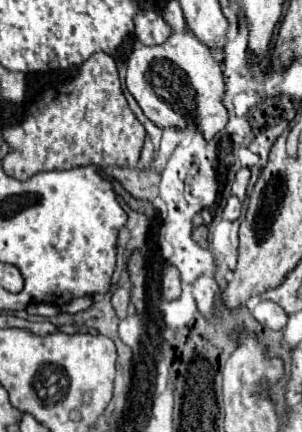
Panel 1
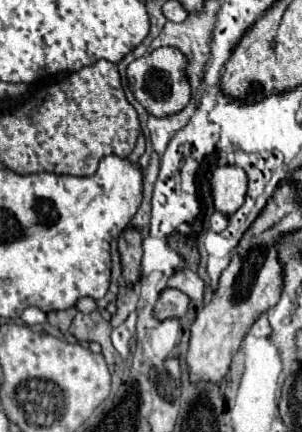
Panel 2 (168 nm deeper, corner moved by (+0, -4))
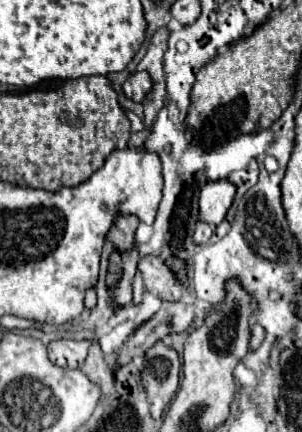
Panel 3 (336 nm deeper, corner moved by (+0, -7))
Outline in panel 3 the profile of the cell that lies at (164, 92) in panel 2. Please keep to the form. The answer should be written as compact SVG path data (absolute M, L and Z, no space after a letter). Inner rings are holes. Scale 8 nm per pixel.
M137 72L129 76L129 80L123 84L125 96L135 102L143 102L143 96L149 92L149 88L151 88L151 78L147 72Z

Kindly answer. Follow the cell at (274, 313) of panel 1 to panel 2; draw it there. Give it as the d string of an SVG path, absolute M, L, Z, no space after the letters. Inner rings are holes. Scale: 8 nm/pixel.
M263 313L263 315L261 315L261 317L251 325L249 333L255 335L255 337L269 337L269 335L271 335L271 325L269 325L265 313Z

